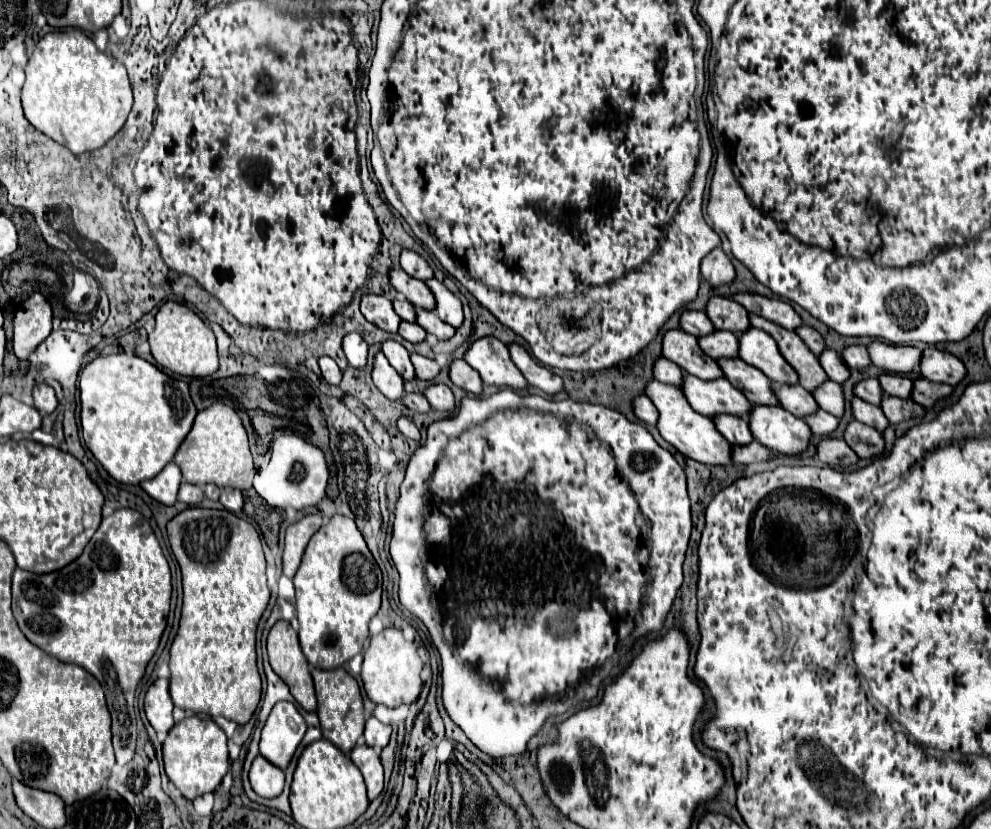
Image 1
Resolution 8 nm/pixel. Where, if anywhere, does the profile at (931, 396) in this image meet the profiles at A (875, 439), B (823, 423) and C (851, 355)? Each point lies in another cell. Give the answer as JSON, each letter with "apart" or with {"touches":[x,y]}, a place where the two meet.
{"A":"apart","B":"apart","C":"apart"}

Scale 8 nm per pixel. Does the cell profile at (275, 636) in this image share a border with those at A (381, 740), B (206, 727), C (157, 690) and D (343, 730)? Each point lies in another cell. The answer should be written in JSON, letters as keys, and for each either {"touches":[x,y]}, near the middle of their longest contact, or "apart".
{"A":"apart","B":"apart","C":"apart","D":{"touches":[314,689]}}

